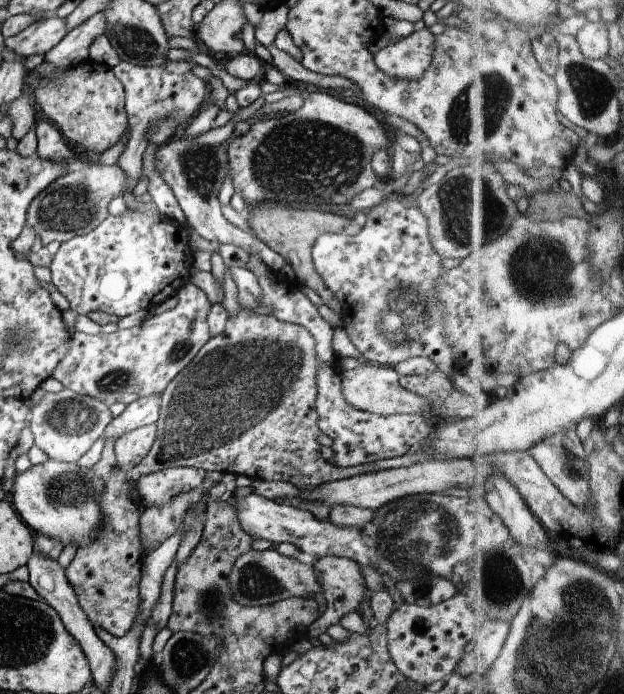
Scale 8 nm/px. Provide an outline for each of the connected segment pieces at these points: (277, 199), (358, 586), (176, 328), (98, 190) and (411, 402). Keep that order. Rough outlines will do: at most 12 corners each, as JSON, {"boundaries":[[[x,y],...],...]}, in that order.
{"boundaries":[[[314,92],[227,146],[235,191],[314,208],[374,187],[365,107]],[[347,557],[316,558],[312,570],[326,599],[305,632],[318,637],[359,610],[370,593]],[[194,284],[140,326],[75,331],[51,375],[110,407],[164,393],[211,335]],[[84,165],[38,194],[39,247],[89,234],[124,194],[118,165]],[[366,360],[342,372],[350,406],[377,416],[424,415],[394,367]]]}

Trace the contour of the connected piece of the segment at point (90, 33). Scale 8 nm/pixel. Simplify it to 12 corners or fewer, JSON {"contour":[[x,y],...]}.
{"contour":[[103,12],[62,38],[45,62],[67,69],[88,57],[103,35]]}

